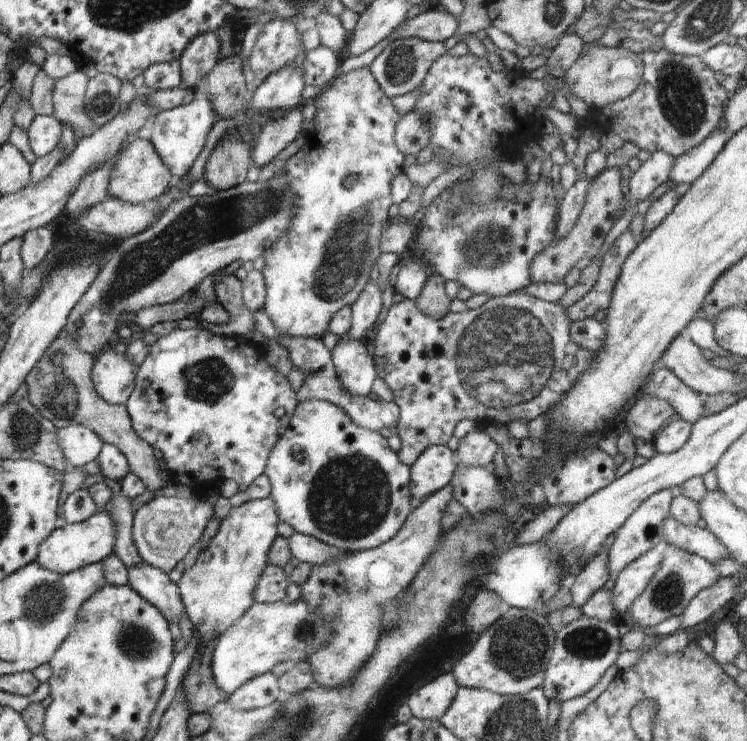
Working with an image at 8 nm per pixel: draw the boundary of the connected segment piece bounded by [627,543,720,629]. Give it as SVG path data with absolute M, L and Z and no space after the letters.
M664 543L663 559L644 592L632 603L627 616L639 624L639 628L652 628L672 617L680 617L688 603L702 589L712 586L719 578L714 565L701 556L690 554L677 546Z

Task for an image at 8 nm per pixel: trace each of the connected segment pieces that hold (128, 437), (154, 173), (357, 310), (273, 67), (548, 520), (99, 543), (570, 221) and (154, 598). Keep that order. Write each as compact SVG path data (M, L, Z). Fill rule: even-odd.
M56 336L55 342L46 349L36 366L24 378L28 380L30 388L28 398L34 408L57 429L80 424L95 432L103 443L119 448L126 457L131 472L144 481L150 492L158 495L162 487L169 482L168 475L163 472L161 462L154 457L150 444L136 434L126 407L111 405L96 392L91 377L94 361L94 356L76 348L69 336Z
M136 136L120 150L113 162L112 172L108 183L109 197L120 199L130 204L151 202L158 199L168 190L171 172L164 166L156 149L149 140Z
M368 281L359 297L351 304L351 325L346 335L364 340L365 332L377 322L382 308L381 286L374 281Z
M273 18L267 21L258 35L249 56L249 64L256 84L263 83L283 66L293 64L294 58L304 50L301 34L291 20Z
M570 505L551 506L545 511L540 512L532 521L525 524L521 537L516 538L515 546L520 546L522 542L526 545L531 545L542 541L544 536L554 530L554 527L572 507Z
M97 510L89 519L79 523L67 523L59 529L54 529L40 544L36 562L58 574L66 574L92 563L101 563L114 553L116 535L114 519L106 511Z
M578 180L571 186L559 206L557 211L558 220L555 222L555 238L566 238L567 234L572 230L579 217L582 205L585 203L586 193L590 186L591 180Z
M146 565L127 570L129 585L152 603L169 623L179 622L185 612L177 583L169 580L168 575L153 566Z

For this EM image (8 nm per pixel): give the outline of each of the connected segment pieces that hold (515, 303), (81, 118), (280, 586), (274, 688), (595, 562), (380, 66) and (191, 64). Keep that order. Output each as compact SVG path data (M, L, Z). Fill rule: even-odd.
M524 292L510 293L503 297L492 297L477 309L467 309L461 313L448 311L440 318L426 316L416 308L415 301L410 299L405 298L401 302L393 304L384 317L383 323L379 324L378 332L376 332L374 358L377 360L380 357L386 360L378 376L390 386L394 395L393 401L400 408L397 423L398 436L401 440L400 450L397 451L400 462L410 467L430 445L446 445L450 437L453 436L454 427L462 419L474 420L478 426L482 427L482 425L496 425L497 423L508 425L513 420L530 422L537 416L546 415L554 405L557 405L565 397L565 394L576 384L582 373L595 363L596 354L583 349L571 339L569 326L572 320L566 312L567 309L559 303L543 301Z
M84 69L76 70L55 80L52 91L53 116L62 124L72 127L74 132L80 131L82 136L88 136L96 130L83 107L88 81Z
M268 565L260 575L253 594L256 603L275 603L286 597L288 578L284 575L283 567Z
M267 672L245 682L226 701L232 708L249 711L268 706L281 698L278 679L272 672Z
M602 549L590 559L581 571L568 582L571 590L572 605L581 606L597 591L602 589L606 581L610 579L611 573L607 565L607 551Z
M416 37L394 39L376 56L368 68L389 99L404 96L422 84L432 63L444 55L448 47L449 44L445 42L430 42Z
M209 32L198 35L184 49L179 58L181 81L188 89L198 93L200 82L214 68L221 57L220 48L223 36L221 32Z

